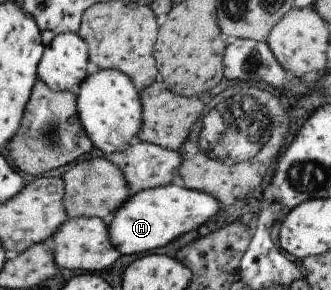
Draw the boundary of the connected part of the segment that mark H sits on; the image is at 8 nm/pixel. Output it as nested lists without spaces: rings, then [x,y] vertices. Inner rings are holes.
[[[177,181],[130,194],[106,224],[112,246],[120,254],[136,254],[162,246],[204,224],[218,210],[218,202],[202,191],[188,190]]]

